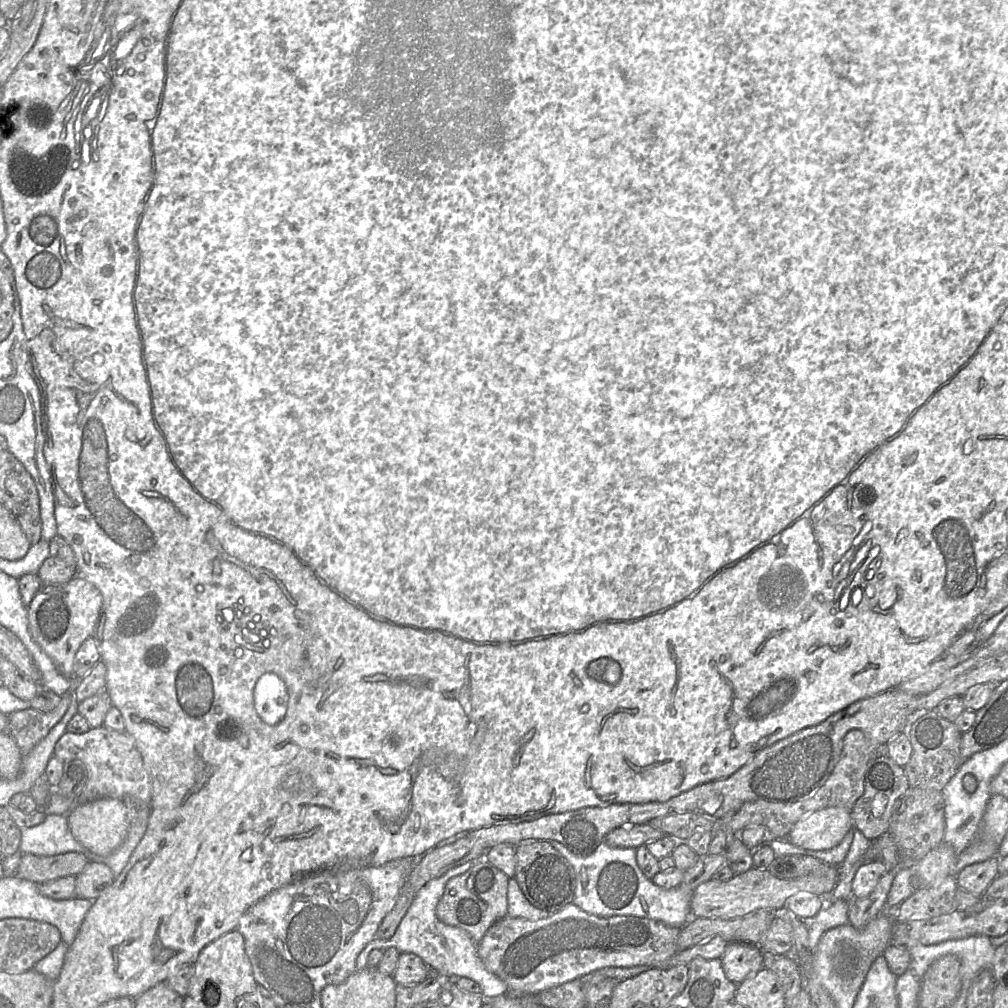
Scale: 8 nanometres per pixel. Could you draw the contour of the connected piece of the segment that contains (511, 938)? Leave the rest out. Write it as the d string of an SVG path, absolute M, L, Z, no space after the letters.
M570 903L557 912L551 913L550 916L537 921L531 921L523 918L512 918L505 916L496 921L486 931L478 944L477 954L483 962L486 969L503 980L508 986L508 993L511 995L537 995L542 990L563 984L565 982L578 979L579 977L596 971L604 967L633 967L633 966L648 966L648 967L663 967L666 963L678 952L677 938L681 928L669 926L661 921L636 916L598 916L590 914L580 909L573 903Z

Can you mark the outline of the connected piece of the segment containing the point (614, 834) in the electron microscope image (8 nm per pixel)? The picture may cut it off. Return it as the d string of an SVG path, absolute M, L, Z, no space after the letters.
M648 823L619 826L611 830L604 841L611 847L637 848L649 841L664 837L666 834Z

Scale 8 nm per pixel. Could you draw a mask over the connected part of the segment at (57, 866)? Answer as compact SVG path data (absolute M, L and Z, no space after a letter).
M80 852L52 856L24 854L20 861L18 876L42 884L66 876L77 876L89 862L89 858Z

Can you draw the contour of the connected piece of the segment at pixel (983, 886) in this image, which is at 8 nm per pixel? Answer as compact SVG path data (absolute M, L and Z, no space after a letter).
M999 858L968 865L955 875L958 888L981 897L991 882L999 875Z

